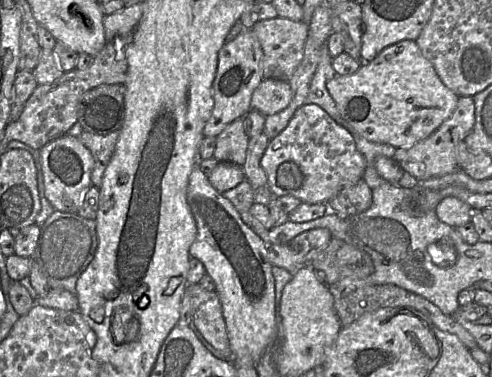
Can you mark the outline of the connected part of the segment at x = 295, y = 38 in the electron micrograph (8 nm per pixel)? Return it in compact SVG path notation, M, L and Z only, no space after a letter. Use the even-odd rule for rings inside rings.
M277 16L257 22L252 29L263 50L263 78L289 82L303 59L309 24Z

